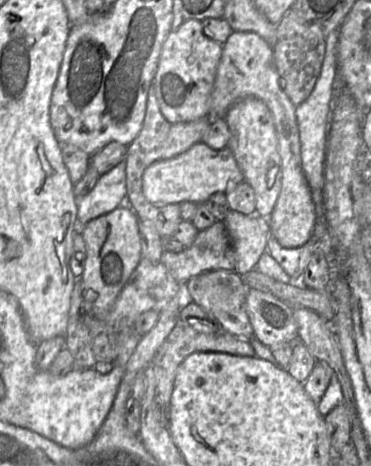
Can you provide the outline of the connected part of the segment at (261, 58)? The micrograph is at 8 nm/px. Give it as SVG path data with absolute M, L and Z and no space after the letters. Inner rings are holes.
M232 31L222 47L222 56L210 97L210 116L225 117L229 108L238 100L256 97L262 100L272 113L279 143L282 167L282 187L271 216L268 218L271 234L285 248L297 248L312 237L316 210L312 191L305 177L296 107L283 91L279 74L273 61L272 47L254 32Z

